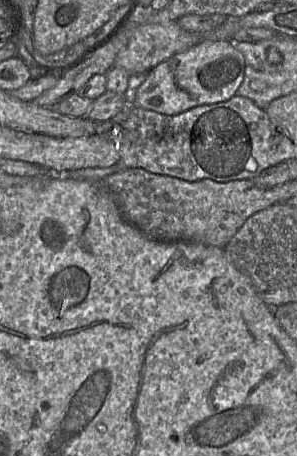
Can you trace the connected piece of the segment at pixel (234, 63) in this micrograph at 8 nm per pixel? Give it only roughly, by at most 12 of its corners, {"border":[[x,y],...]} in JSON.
{"border":[[205,40],[151,69],[132,106],[177,115],[244,80],[233,41]]}

